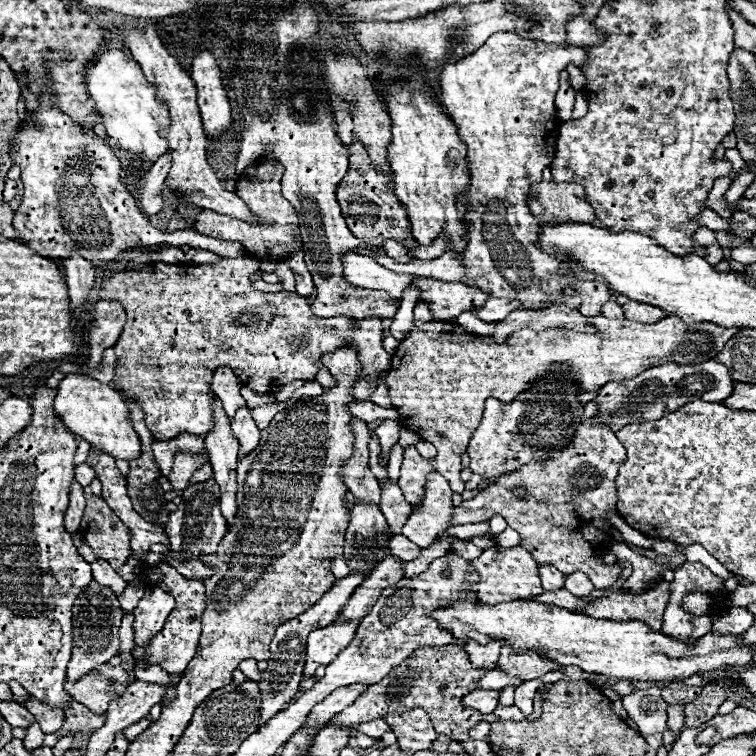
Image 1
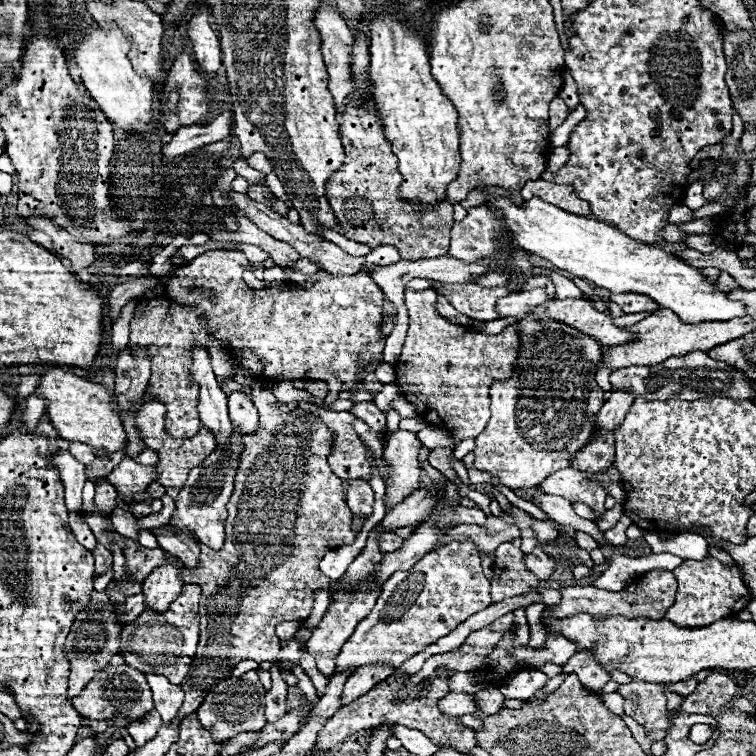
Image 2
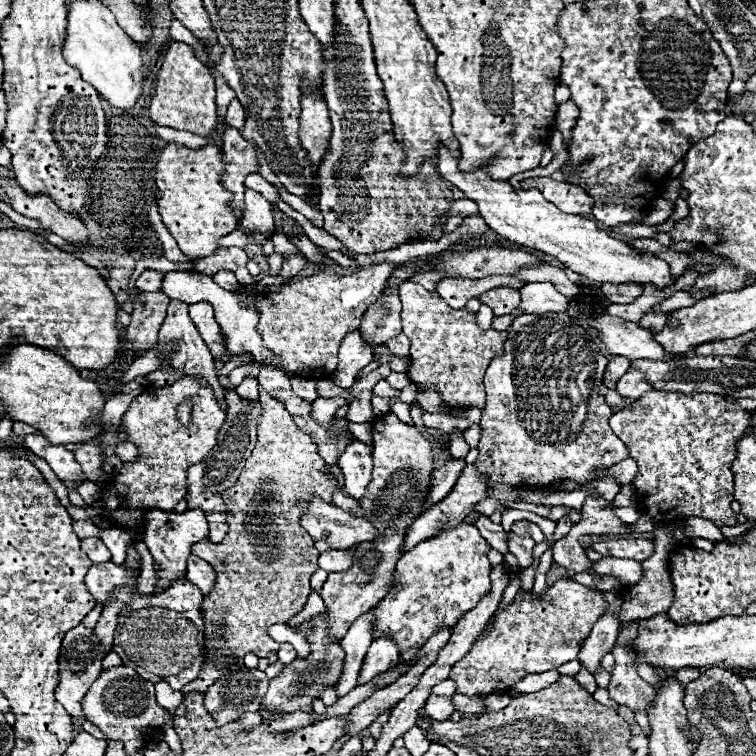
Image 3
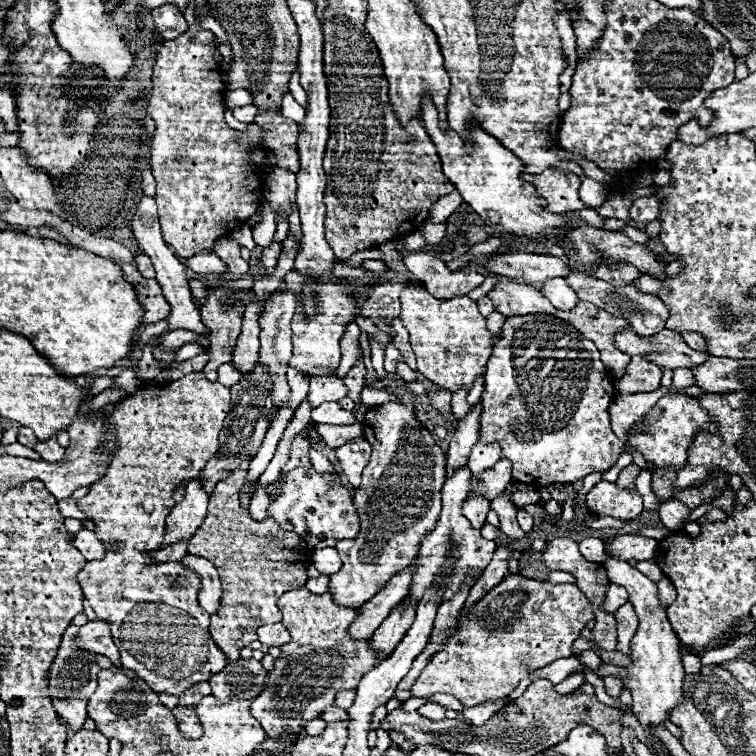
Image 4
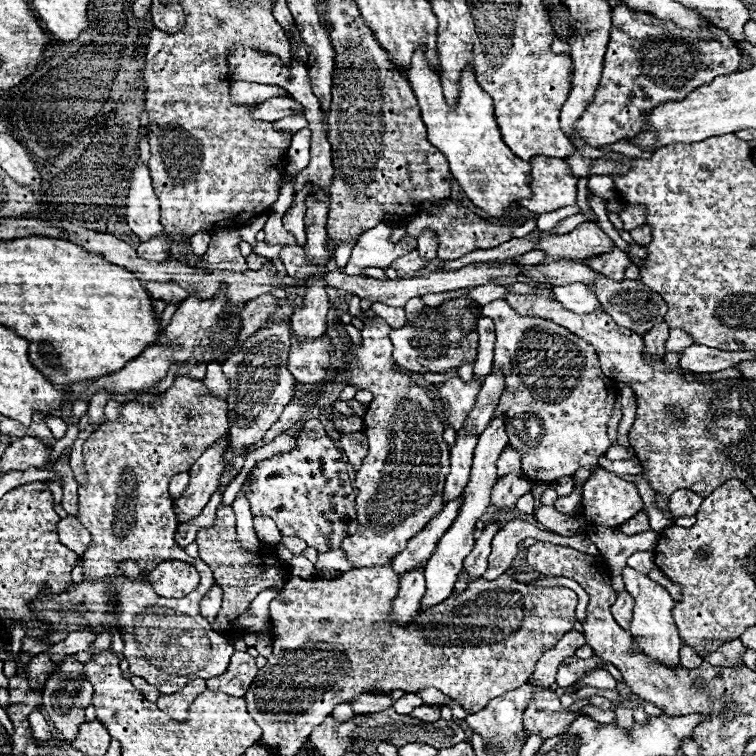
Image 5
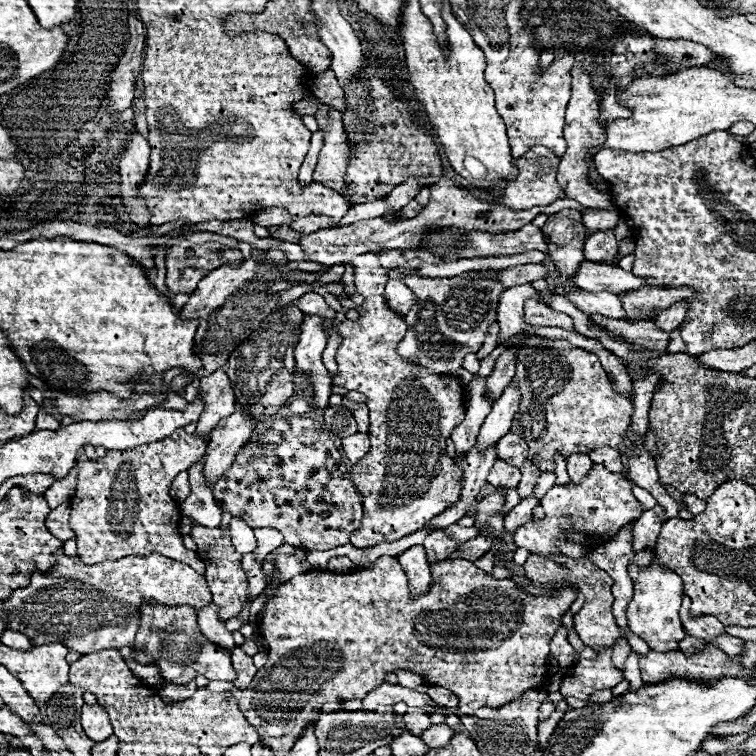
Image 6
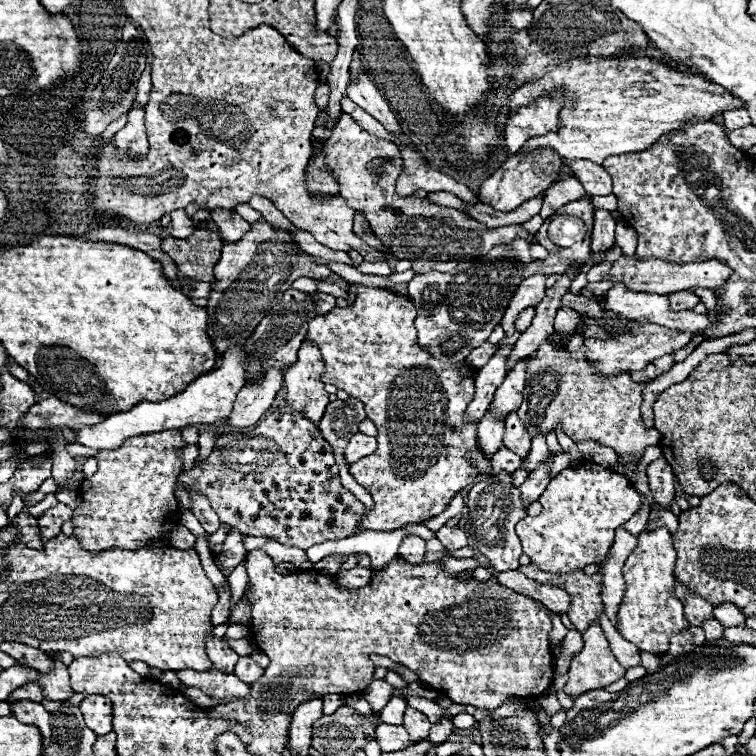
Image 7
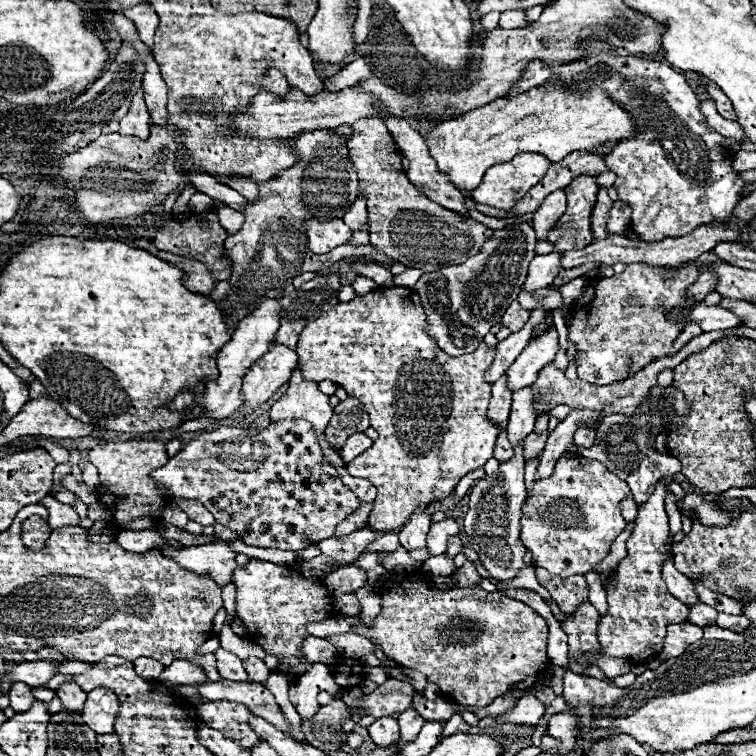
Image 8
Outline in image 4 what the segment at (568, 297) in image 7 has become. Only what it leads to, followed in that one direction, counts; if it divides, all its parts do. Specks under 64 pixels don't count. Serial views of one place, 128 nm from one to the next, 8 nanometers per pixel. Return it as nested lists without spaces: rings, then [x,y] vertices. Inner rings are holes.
[[[686,332],[686,334],[680,334],[682,336],[682,340],[690,346],[690,348],[694,348],[694,350],[700,350],[700,352],[704,352],[706,350],[706,342],[704,342],[704,338],[700,336],[700,334],[694,334],[694,332]]]

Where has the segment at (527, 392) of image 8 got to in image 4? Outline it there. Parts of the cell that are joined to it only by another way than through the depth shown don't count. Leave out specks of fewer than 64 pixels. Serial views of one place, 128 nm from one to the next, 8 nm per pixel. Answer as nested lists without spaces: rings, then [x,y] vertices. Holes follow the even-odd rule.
[[[502,458],[494,468],[482,474],[482,484],[478,486],[478,478],[472,478],[470,490],[476,494],[484,494],[488,500],[494,500],[498,494],[504,492],[506,484],[512,480],[512,462]]]

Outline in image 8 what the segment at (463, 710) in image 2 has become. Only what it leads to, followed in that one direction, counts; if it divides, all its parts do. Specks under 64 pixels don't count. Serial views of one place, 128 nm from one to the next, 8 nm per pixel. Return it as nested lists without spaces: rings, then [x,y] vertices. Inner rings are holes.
[[[408,708],[408,710],[400,712],[398,724],[400,724],[400,742],[406,744],[406,742],[414,742],[414,738],[418,738],[418,730],[426,724],[426,720],[414,708]]]

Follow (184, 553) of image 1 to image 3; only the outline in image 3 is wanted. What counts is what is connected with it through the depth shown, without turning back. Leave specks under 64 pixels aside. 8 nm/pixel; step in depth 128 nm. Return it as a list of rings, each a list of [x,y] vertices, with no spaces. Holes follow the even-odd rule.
[[[236,390],[226,392],[226,402],[228,402],[228,418],[218,432],[218,446],[200,462],[188,468],[188,508],[200,508],[206,512],[206,518],[210,522],[210,542],[220,542],[226,534],[226,506],[222,504],[222,492],[230,486],[234,486],[236,478],[240,476],[240,470],[244,468],[246,458],[252,454],[256,446],[256,422],[262,416],[262,404],[260,400],[250,402],[238,396]]]

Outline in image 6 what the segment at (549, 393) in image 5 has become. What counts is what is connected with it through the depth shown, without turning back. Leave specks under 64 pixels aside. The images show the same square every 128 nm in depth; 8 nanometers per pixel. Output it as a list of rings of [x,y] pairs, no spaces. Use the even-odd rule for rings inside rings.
[[[532,282],[512,286],[502,292],[500,304],[498,304],[498,318],[496,322],[500,324],[500,344],[518,334],[520,330],[526,328],[524,324],[524,300],[526,298],[540,298],[538,290],[532,286]],[[536,338],[536,342],[518,340],[514,344],[524,344],[526,350],[518,356],[514,376],[514,384],[520,386],[522,400],[520,410],[514,416],[512,432],[518,432],[526,440],[530,456],[536,456],[542,472],[554,470],[552,458],[556,452],[566,458],[572,452],[588,454],[600,446],[616,450],[624,446],[634,404],[630,396],[622,396],[614,390],[596,354],[574,348],[566,340]]]

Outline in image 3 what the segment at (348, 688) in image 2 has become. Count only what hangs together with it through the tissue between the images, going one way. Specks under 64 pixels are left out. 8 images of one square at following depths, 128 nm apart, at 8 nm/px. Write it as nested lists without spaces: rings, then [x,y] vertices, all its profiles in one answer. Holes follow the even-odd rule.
[[[390,636],[374,638],[364,658],[358,684],[370,682],[374,676],[390,670],[390,666],[394,666],[396,662],[398,662],[398,644]]]

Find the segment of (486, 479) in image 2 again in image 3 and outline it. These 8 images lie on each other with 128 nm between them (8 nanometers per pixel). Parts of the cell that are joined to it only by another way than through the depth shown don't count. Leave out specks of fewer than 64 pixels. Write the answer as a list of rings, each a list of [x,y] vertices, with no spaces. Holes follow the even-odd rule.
[[[454,430],[450,432],[450,456],[456,456],[456,458],[464,458],[468,454],[470,446],[464,442],[462,438],[462,432],[460,430]]]

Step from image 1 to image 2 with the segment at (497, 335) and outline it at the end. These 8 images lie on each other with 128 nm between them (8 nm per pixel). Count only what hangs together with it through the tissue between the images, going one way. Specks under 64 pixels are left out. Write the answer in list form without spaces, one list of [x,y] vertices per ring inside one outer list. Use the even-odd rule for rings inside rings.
[[[566,298],[566,300],[550,300],[538,306],[532,314],[534,318],[552,318],[558,322],[566,322],[584,334],[598,338],[604,346],[622,346],[622,342],[634,342],[638,338],[632,332],[612,324],[612,318],[604,312],[598,312],[584,298]]]

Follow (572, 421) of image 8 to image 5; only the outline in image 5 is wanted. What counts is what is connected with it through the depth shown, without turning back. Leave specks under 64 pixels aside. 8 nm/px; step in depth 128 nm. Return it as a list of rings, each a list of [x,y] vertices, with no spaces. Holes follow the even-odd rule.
[[[524,518],[508,520],[504,528],[492,540],[492,554],[488,558],[488,570],[482,574],[482,578],[494,580],[506,574],[506,570],[510,568],[512,560],[518,554],[518,542],[522,542],[524,538],[536,536],[540,532],[542,532],[540,528],[526,522]]]

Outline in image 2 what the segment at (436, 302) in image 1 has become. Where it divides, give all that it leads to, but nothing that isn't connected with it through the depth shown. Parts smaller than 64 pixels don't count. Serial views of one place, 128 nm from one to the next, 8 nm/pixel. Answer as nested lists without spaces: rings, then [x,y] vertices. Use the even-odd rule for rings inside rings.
[[[440,284],[434,286],[438,294],[444,294],[448,302],[462,314],[474,320],[498,320],[496,302],[498,298],[506,298],[510,294],[508,288],[482,288],[478,284]]]

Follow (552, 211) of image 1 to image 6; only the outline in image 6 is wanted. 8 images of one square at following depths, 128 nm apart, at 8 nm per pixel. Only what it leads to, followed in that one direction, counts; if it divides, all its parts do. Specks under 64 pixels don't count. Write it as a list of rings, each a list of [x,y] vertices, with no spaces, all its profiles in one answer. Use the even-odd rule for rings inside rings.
[[[532,146],[520,160],[514,160],[514,166],[518,166],[518,176],[510,182],[506,182],[504,192],[496,198],[500,206],[512,208],[512,210],[530,210],[534,206],[548,206],[562,196],[562,188],[556,182],[556,170],[558,170],[560,158],[546,146]]]

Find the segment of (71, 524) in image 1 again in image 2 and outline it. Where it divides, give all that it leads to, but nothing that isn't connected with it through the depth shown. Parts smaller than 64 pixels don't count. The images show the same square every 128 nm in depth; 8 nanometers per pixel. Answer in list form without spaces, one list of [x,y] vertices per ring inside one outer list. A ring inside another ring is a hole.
[[[68,450],[56,452],[50,462],[60,472],[60,480],[66,490],[66,508],[68,510],[80,510],[82,506],[82,486],[88,480],[86,478],[86,466],[78,462]]]

